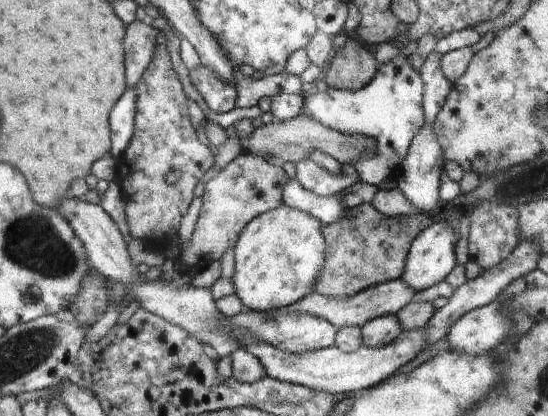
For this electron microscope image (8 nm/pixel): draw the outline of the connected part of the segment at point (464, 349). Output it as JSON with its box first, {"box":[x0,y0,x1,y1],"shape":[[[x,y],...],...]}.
{"box":[448,300,512,356],"shape":[[[496,300],[465,313],[450,328],[448,340],[451,349],[456,350],[459,354],[481,356],[491,350],[495,351],[496,347],[510,335],[512,335],[511,324],[500,309],[500,302]]]}

